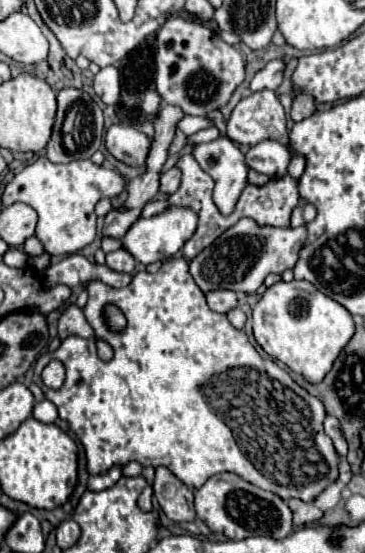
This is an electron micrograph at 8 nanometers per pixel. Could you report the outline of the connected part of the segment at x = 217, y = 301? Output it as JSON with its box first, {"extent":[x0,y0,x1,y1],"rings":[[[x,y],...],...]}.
{"extent":[205,290,237,314],"rings":[[[211,290],[211,292],[205,292],[205,300],[207,300],[211,310],[221,312],[221,314],[225,314],[231,308],[237,306],[237,294],[231,292],[231,290]]]}

